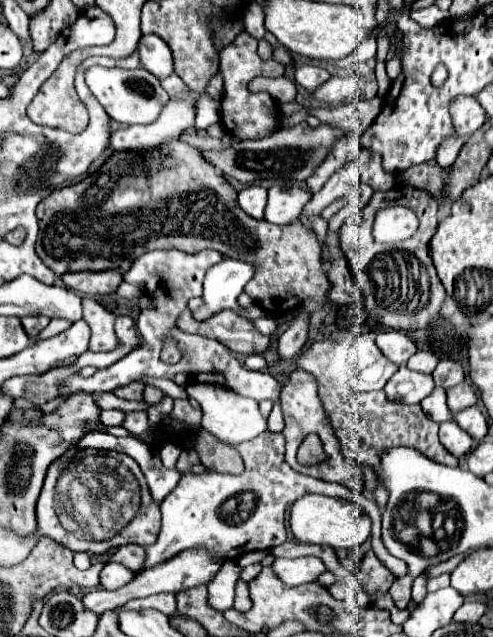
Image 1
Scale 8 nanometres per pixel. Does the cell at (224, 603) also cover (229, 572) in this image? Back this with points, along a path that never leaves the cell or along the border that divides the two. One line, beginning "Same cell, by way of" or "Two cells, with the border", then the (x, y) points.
Same cell, by way of (227, 588)

